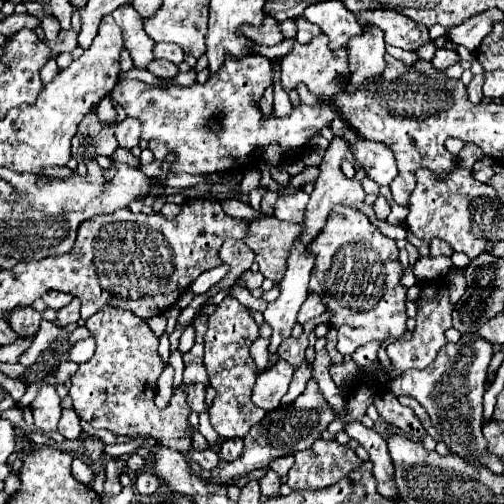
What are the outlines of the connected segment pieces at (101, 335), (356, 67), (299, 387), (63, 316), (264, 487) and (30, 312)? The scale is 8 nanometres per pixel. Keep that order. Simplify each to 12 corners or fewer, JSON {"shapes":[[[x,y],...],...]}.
{"shapes":[[[126,309],[86,321],[96,353],[72,375],[78,417],[190,451],[182,387],[154,405],[158,337]],[[364,27],[348,43],[350,87],[384,69],[384,35]],[[300,363],[294,371],[282,405],[294,401],[312,377],[312,363]],[[72,299],[54,319],[58,327],[66,327],[80,319],[80,301]],[[272,469],[260,481],[264,497],[280,495],[280,477]],[[18,307],[8,323],[22,339],[36,337],[40,313]]]}

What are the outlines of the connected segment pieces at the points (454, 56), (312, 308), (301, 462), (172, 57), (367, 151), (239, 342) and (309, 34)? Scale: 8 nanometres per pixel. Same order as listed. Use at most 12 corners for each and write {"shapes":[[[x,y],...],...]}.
{"shapes":[[[438,49],[432,65],[456,65],[458,53]],[[310,293],[298,313],[298,323],[326,311],[322,299]],[[318,439],[286,481],[326,489],[362,465],[348,445]],[[156,43],[154,57],[178,65],[184,59],[182,47]],[[354,141],[368,179],[390,185],[396,161],[382,143]],[[238,299],[208,317],[208,409],[222,439],[266,415],[252,403],[258,325]],[[304,17],[296,19],[298,43],[308,43],[320,33]]]}

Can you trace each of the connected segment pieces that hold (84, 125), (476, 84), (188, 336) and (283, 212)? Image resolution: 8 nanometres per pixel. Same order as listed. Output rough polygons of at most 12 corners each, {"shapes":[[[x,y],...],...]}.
{"shapes":[[[88,113],[72,139],[78,163],[98,155],[110,157],[118,149],[114,127],[104,129]],[[474,75],[466,87],[472,103],[482,101],[484,75]],[[194,327],[184,329],[180,337],[180,353],[188,353],[194,345]],[[282,195],[274,203],[280,221],[302,223],[308,195]]]}

